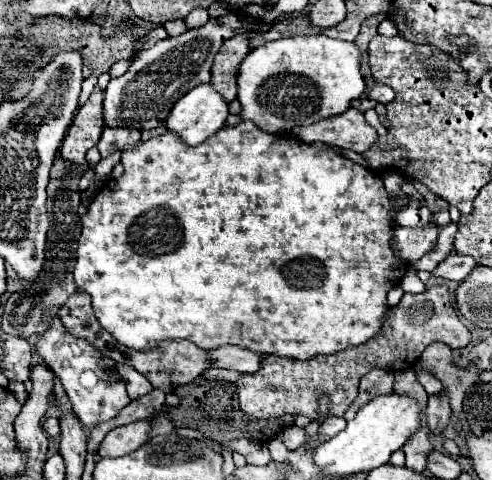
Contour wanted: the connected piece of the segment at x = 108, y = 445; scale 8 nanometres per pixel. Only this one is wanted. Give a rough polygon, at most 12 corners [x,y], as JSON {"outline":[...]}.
{"outline":[[145,420],[119,426],[103,438],[99,456],[131,454],[149,440]]}

